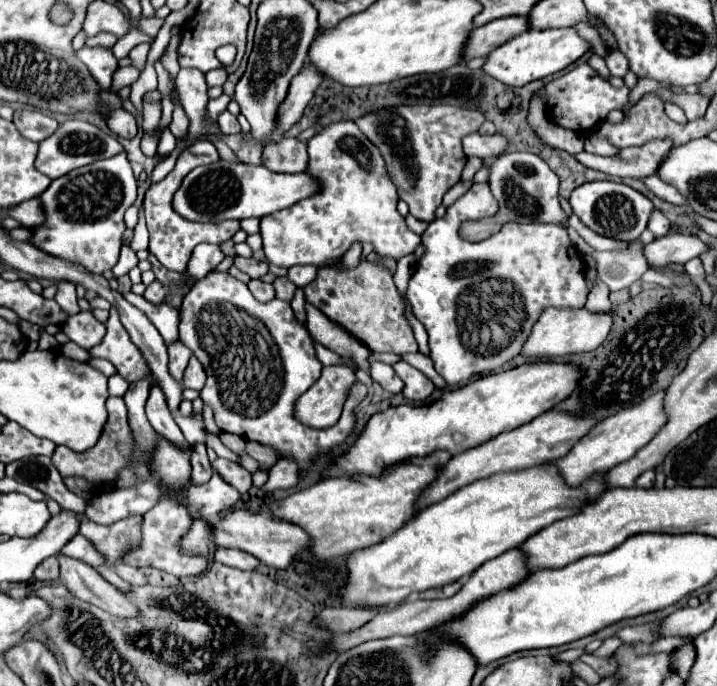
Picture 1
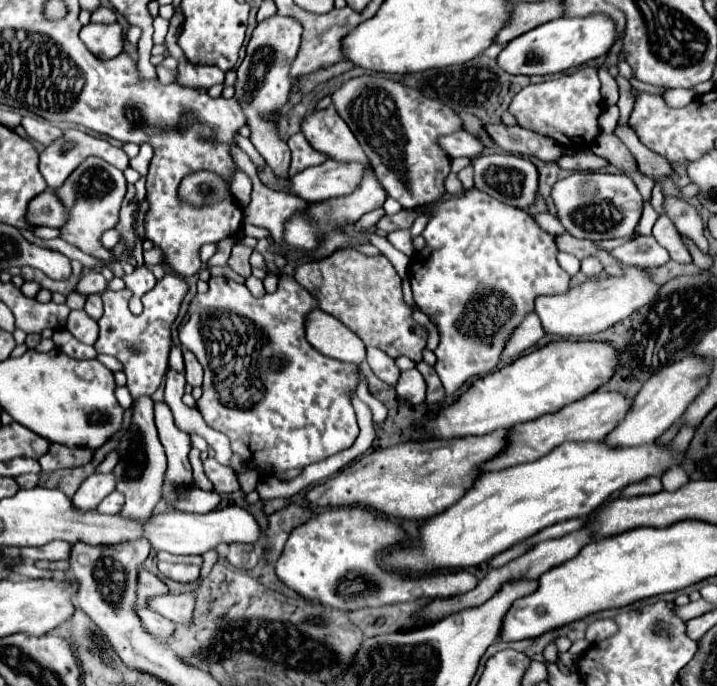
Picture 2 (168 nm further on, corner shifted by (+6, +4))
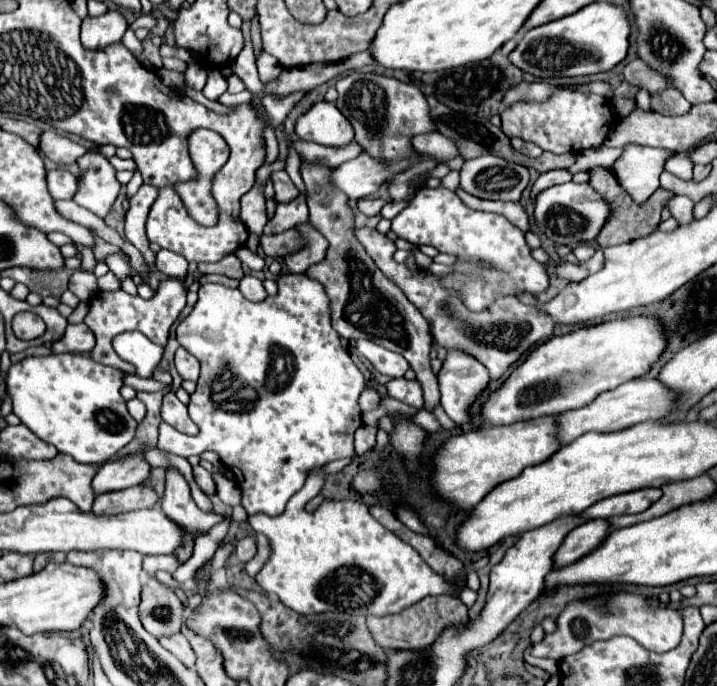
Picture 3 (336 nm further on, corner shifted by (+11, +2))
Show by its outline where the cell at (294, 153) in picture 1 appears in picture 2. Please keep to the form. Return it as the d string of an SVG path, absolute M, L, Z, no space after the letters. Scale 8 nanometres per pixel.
M296 133L290 137L288 147L292 151L292 163L290 163L290 175L296 175L298 171L304 171L314 165L322 165L328 157L320 151L316 151L302 133Z

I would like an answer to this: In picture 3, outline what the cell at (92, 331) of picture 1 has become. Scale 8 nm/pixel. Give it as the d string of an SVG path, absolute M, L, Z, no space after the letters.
M85 323L67 325L63 339L53 343L53 353L89 353L95 347L95 335Z

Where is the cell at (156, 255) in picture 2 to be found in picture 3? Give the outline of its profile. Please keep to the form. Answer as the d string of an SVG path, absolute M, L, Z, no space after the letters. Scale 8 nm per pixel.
M161 249L157 255L155 255L155 269L165 273L167 277L175 277L175 279L185 279L187 275L187 261L177 255L177 253L171 253L171 251L165 251Z

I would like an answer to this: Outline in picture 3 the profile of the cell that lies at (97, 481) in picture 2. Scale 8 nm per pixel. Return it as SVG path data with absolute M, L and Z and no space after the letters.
M135 453L131 457L109 461L109 463L101 465L97 475L93 477L91 485L93 485L95 495L121 491L121 489L143 483L149 477L149 473L151 473L149 463L143 461L139 453Z

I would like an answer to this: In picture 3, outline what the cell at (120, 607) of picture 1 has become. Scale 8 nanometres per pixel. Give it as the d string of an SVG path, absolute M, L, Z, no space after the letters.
M173 633L173 637L159 637L159 643L161 643L167 651L171 651L183 665L193 667L193 663L195 663L195 653L193 653L189 641L187 641L181 633Z

